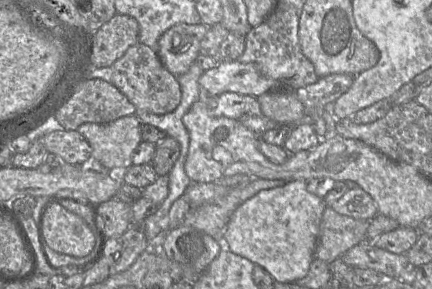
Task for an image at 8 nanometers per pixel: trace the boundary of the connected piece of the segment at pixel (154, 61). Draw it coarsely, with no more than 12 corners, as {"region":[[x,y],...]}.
{"region":[[138,42],[111,66],[135,115],[181,101],[177,78]]}

